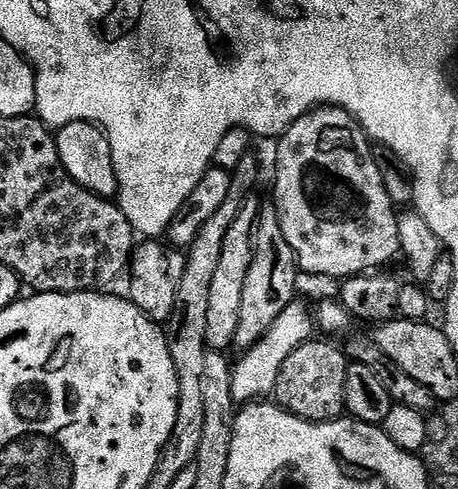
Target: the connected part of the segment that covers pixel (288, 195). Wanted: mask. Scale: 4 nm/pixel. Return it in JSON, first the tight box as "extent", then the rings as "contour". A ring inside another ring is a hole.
{"extent":[273,106,400,278],"contour":[[[324,106],[316,108],[309,114],[298,118],[293,125],[278,139],[279,151],[275,154],[275,199],[273,205],[277,216],[281,220],[281,232],[285,232],[285,240],[289,240],[289,248],[293,248],[300,271],[304,275],[320,274],[323,278],[352,278],[354,274],[366,274],[378,271],[386,262],[391,262],[400,253],[397,224],[399,214],[394,202],[389,200],[389,192],[385,192],[385,183],[381,181],[381,172],[377,172],[377,164],[371,155],[372,143],[367,133],[359,127],[359,121],[349,112],[339,109],[338,106]]]}

